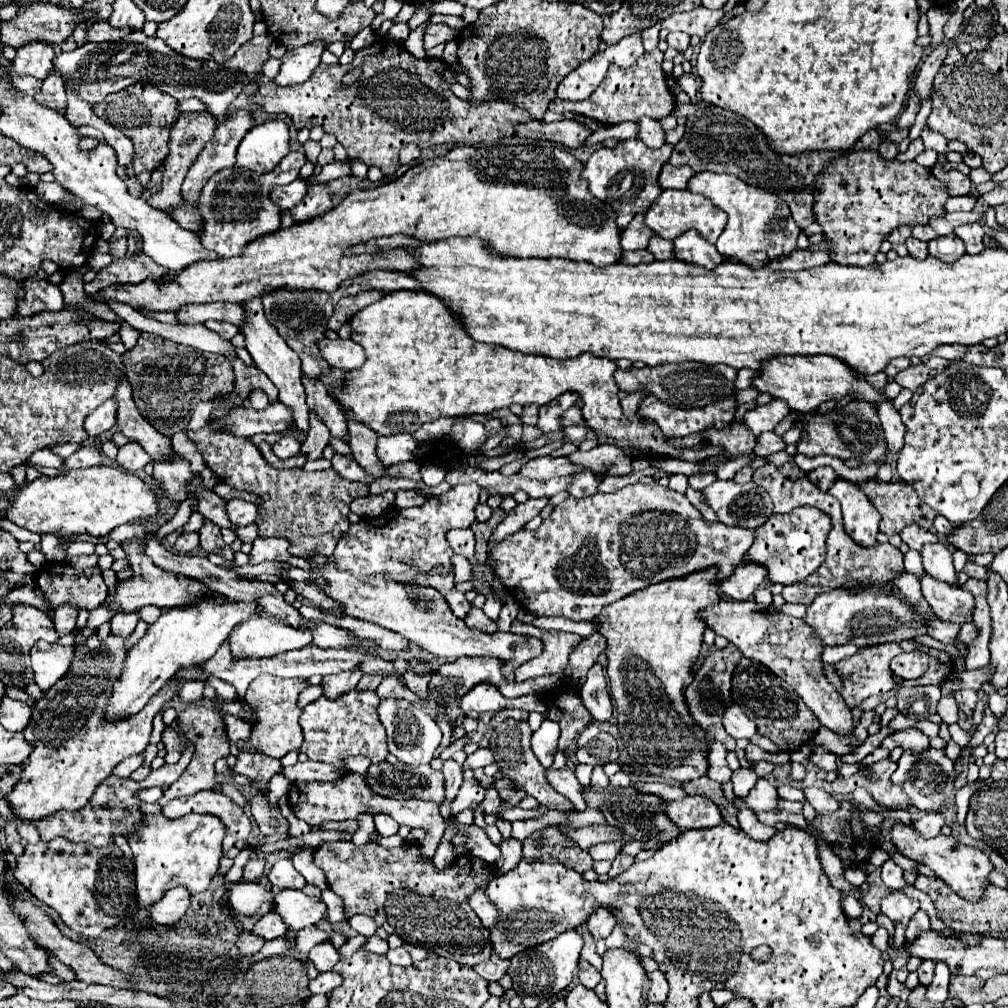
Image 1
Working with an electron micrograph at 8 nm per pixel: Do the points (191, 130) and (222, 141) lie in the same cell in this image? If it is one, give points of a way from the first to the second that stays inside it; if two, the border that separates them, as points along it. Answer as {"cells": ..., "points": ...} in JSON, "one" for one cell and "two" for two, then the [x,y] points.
{"cells":"two","points":[[181,200],[181,188],[187,172],[190,170],[193,162],[197,160],[199,154],[202,154],[207,142],[213,139],[217,124]]}

